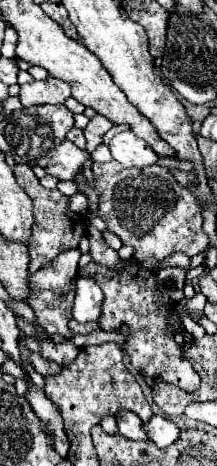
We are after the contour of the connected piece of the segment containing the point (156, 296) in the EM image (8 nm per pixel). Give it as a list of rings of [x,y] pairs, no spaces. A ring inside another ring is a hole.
[[[129,260],[129,268],[123,274],[117,274],[109,270],[107,266],[101,266],[97,262],[89,262],[87,266],[79,266],[79,276],[91,276],[97,280],[99,288],[103,290],[103,312],[99,316],[99,326],[107,332],[121,330],[121,326],[129,328],[129,340],[125,352],[131,358],[131,364],[137,372],[145,372],[147,376],[163,378],[169,384],[175,384],[187,392],[199,388],[199,376],[191,368],[189,360],[183,360],[181,344],[177,344],[173,338],[167,338],[163,334],[165,322],[167,322],[167,310],[171,308],[171,300],[163,296],[157,290],[155,274],[143,270],[137,262]]]

